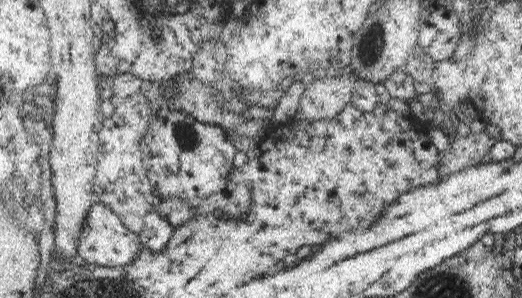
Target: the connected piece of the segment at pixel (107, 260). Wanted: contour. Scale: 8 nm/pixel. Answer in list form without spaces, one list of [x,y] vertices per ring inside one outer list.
[[[97,200],[92,203],[78,240],[79,261],[102,267],[123,266],[135,262],[141,248],[137,234],[138,229],[131,228],[127,219],[120,218],[111,208]]]

